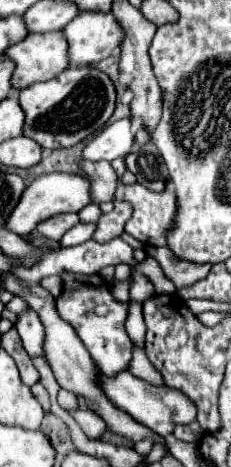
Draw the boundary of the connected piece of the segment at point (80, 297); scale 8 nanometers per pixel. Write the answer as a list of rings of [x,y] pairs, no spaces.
[[[72,272],[62,274],[62,292],[58,296],[58,314],[74,326],[76,334],[88,348],[94,364],[106,376],[114,376],[122,370],[128,370],[130,360],[132,360],[134,346],[124,330],[128,306],[130,306],[130,302],[118,302],[112,296],[108,284],[104,284],[102,280],[84,282],[84,280],[78,280],[78,274],[72,274]]]

